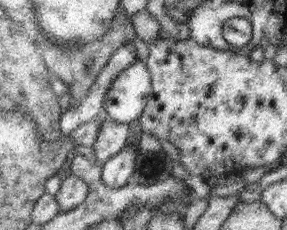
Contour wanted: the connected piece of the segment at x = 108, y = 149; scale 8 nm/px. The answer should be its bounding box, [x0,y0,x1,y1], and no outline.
[92,119,130,166]

